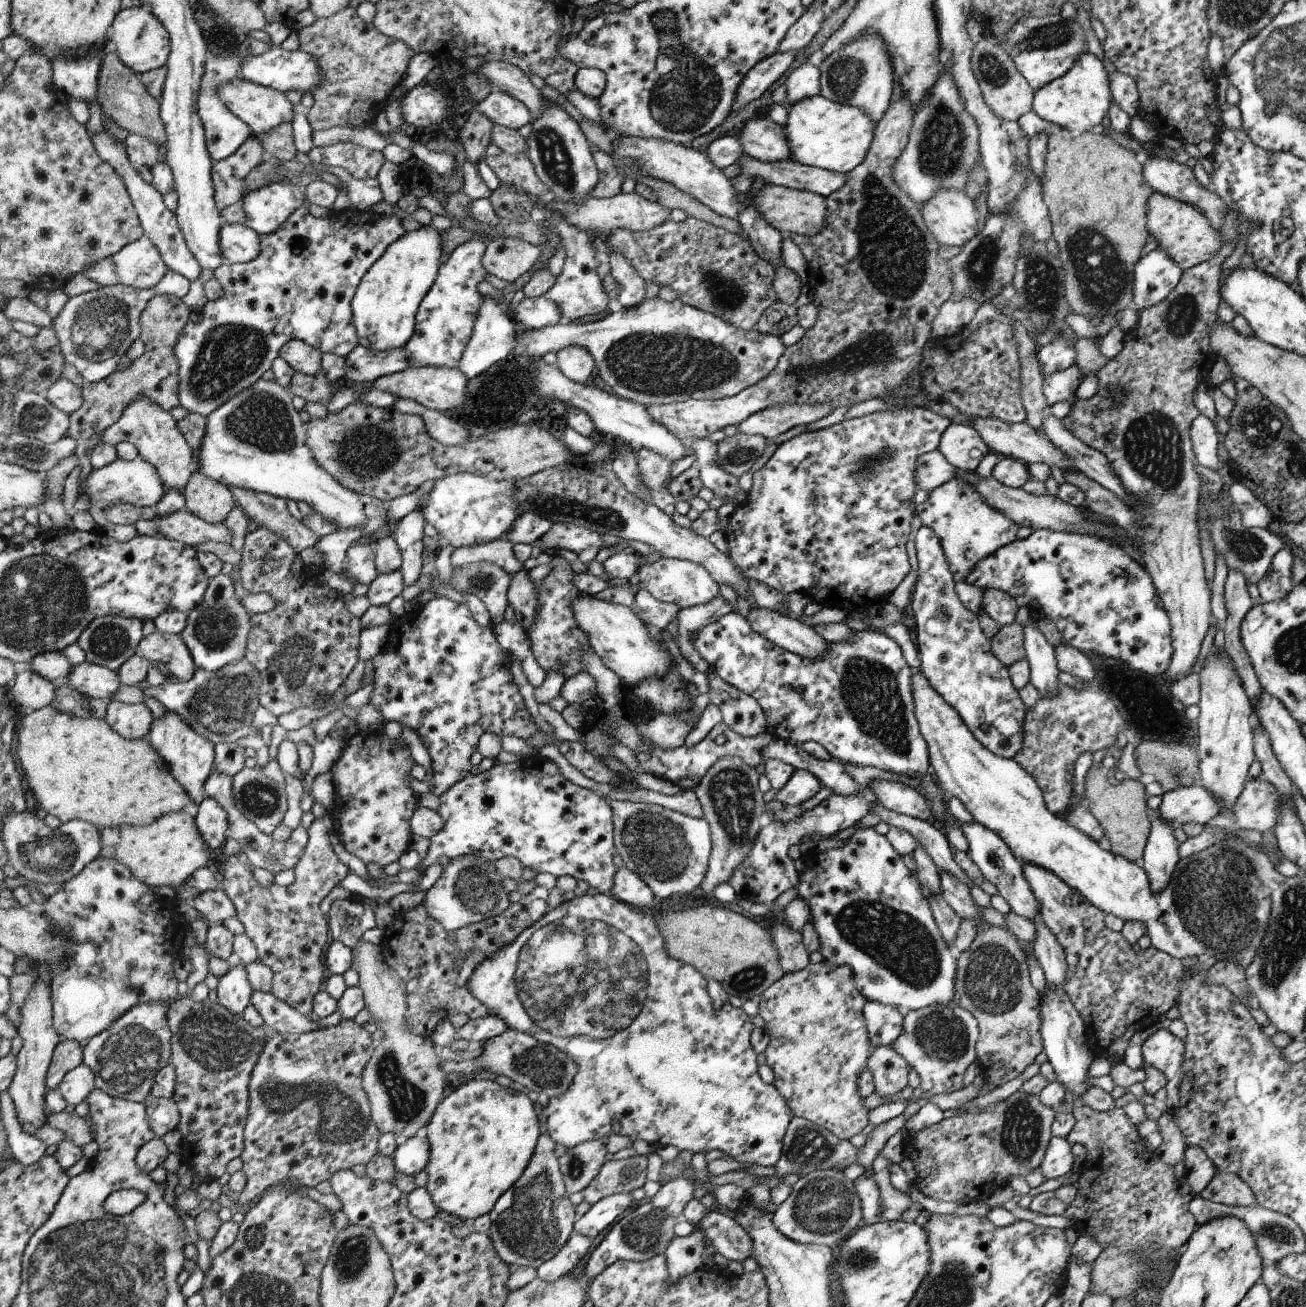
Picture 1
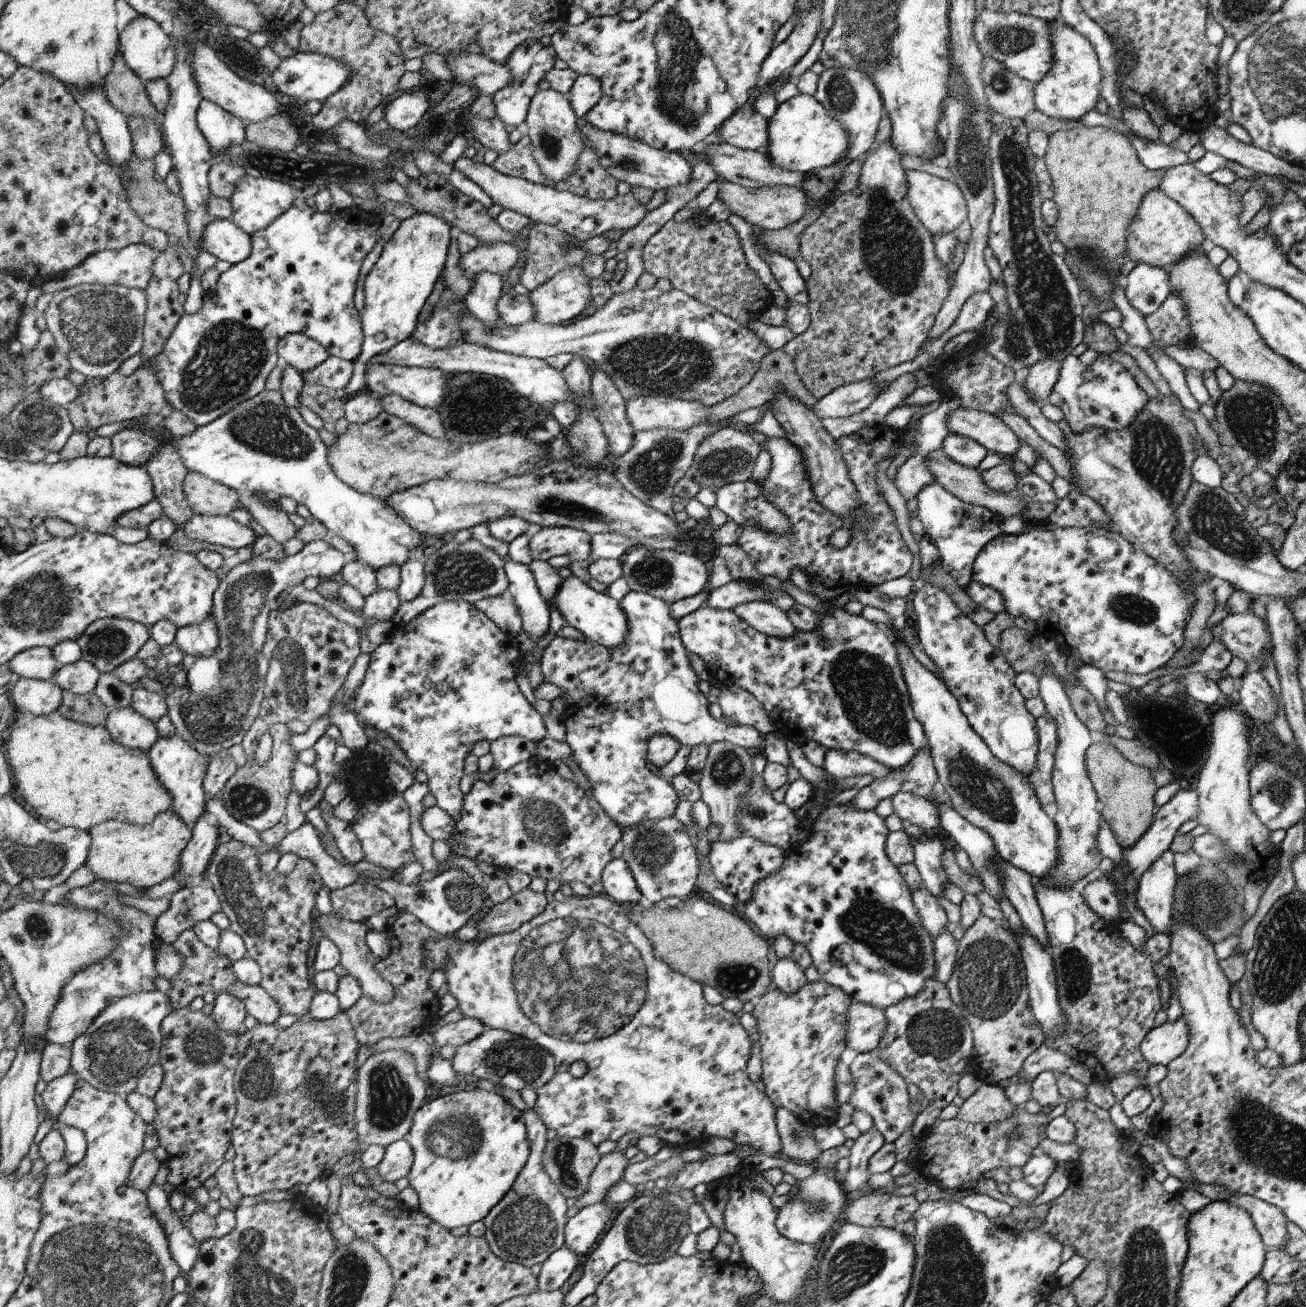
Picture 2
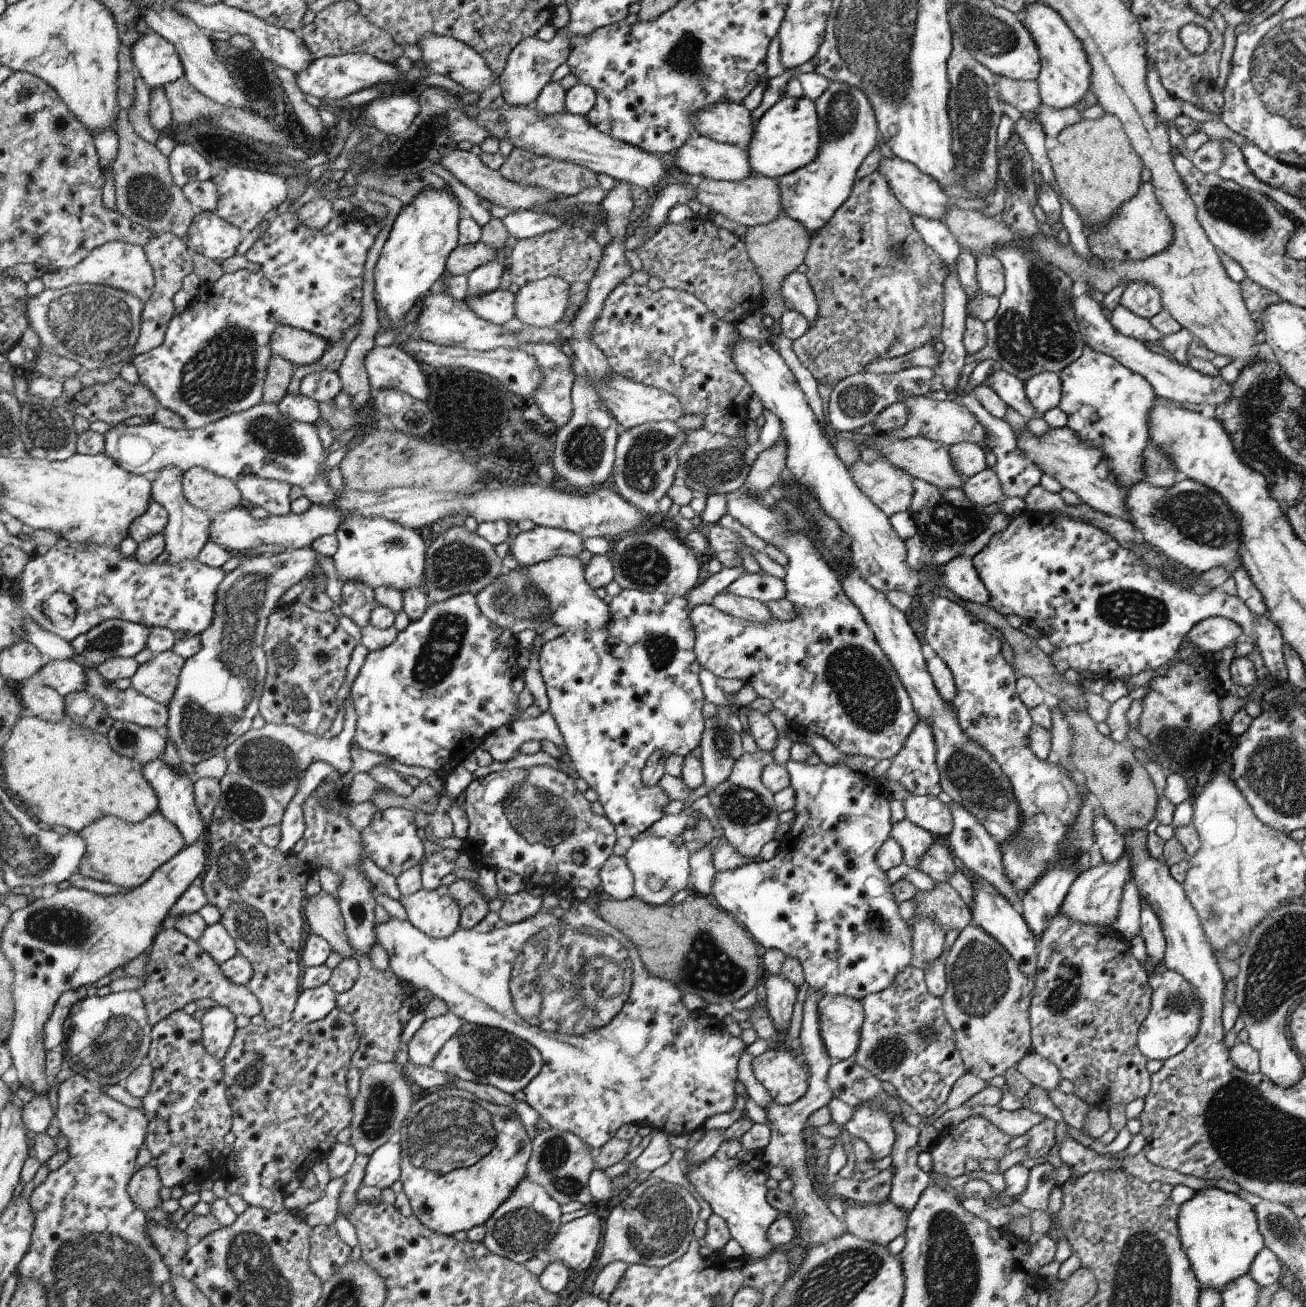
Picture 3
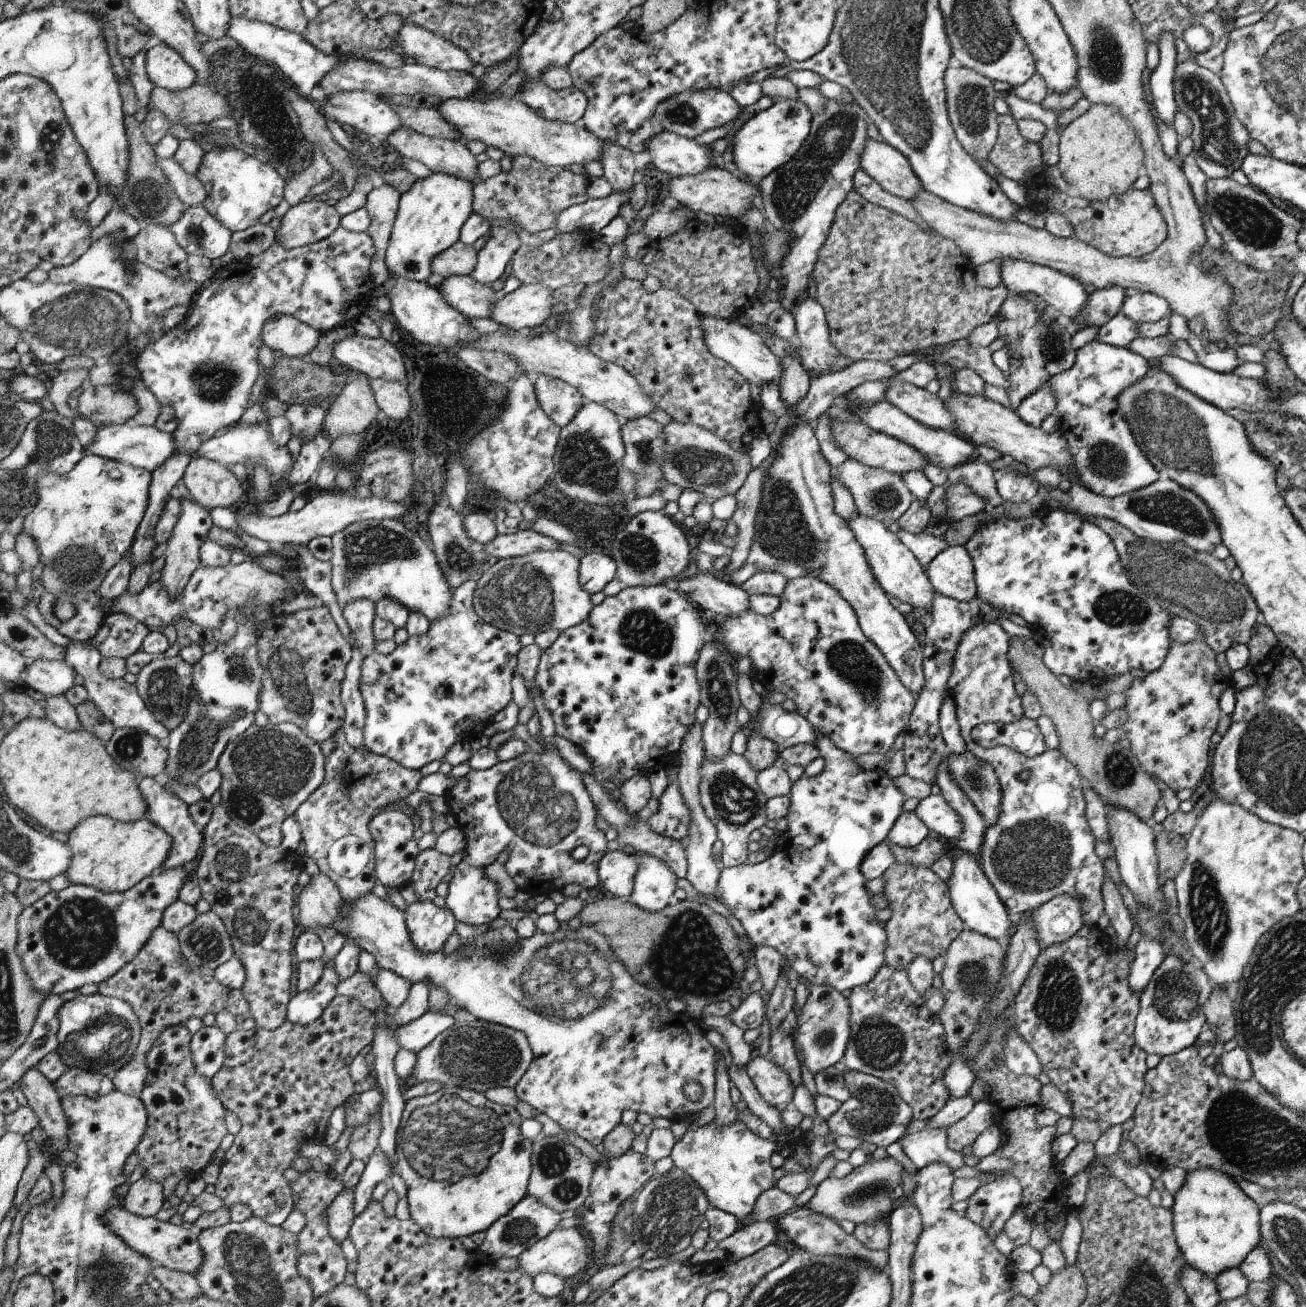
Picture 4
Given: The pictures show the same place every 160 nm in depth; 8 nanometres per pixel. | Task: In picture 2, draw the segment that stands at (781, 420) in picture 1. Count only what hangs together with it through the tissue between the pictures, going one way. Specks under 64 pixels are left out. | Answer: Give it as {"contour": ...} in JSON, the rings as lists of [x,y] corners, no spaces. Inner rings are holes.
{"contour":[[[875,376],[859,380],[858,383],[843,384],[842,387],[835,388],[830,395],[823,396],[810,408],[821,419],[850,418],[866,410],[885,388],[886,386],[877,385]]]}

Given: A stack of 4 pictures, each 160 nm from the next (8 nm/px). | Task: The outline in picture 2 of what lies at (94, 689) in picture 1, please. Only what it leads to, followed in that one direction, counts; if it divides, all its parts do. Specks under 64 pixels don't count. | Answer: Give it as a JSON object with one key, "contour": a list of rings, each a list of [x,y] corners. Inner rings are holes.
{"contour":[[[81,658],[74,664],[60,667],[51,679],[65,691],[84,695],[95,689],[99,676],[100,672],[96,665]]]}

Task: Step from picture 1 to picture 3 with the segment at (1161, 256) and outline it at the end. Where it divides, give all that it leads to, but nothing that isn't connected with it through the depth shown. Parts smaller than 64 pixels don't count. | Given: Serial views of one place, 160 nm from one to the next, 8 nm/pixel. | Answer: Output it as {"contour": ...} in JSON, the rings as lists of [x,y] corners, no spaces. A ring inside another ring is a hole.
{"contour":[[[1144,280],[1128,282],[1128,287],[1120,298],[1120,305],[1138,317],[1148,320],[1163,310],[1158,288],[1152,286],[1152,282],[1148,284]]]}

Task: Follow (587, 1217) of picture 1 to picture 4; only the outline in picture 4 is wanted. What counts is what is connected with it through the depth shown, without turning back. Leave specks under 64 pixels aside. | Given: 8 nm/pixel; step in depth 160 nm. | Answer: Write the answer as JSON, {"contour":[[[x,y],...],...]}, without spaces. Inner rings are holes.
{"contour":[[[579,1224],[574,1228],[556,1228],[551,1235],[541,1239],[534,1247],[528,1248],[518,1256],[519,1270],[533,1278],[544,1272],[556,1274],[565,1280],[576,1276],[588,1264],[588,1244],[586,1244],[586,1238],[580,1234],[578,1227]]]}

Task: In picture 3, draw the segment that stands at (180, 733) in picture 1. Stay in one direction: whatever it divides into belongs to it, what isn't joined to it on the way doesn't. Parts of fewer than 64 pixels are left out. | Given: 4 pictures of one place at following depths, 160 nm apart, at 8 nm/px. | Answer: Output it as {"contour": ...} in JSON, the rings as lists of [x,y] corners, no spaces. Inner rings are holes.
{"contour":[[[160,756],[152,762],[148,762],[148,765],[144,765],[142,767],[144,778],[148,780],[148,784],[155,789],[159,796],[158,811],[179,829],[179,832],[183,834],[184,841],[187,842],[186,846],[190,846],[206,834],[206,824],[196,805],[194,775],[184,772],[182,768],[177,770],[168,766],[163,759],[164,756]]]}

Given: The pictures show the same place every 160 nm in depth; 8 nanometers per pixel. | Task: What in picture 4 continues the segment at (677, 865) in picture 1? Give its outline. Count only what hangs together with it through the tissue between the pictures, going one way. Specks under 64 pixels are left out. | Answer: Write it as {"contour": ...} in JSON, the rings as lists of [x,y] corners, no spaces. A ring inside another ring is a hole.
{"contour":[[[638,852],[636,856],[640,862],[632,895],[627,900],[647,912],[663,911],[677,890],[679,876],[662,857],[650,856],[646,852]]]}

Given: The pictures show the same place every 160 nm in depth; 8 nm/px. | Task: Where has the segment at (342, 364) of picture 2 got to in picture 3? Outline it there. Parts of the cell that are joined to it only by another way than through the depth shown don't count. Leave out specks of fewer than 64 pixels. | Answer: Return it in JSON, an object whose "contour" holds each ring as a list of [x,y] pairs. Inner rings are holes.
{"contour":[[[319,371],[307,375],[300,384],[302,394],[317,402],[330,402],[342,391],[339,375],[333,371]]]}

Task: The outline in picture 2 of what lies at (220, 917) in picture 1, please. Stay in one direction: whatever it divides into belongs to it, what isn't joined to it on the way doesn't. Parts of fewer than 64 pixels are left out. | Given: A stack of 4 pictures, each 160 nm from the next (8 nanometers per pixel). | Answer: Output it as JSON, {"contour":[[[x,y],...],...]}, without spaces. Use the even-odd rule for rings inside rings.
{"contour":[[[181,887],[170,896],[169,901],[169,908],[159,916],[155,928],[161,944],[172,944],[185,930],[222,911],[219,896],[212,887]]]}

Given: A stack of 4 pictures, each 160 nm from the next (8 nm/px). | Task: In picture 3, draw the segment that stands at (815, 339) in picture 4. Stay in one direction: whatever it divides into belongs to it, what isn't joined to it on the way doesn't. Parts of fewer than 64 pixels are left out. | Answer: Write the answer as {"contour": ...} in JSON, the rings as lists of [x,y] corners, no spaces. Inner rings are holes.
{"contour":[[[796,271],[788,274],[782,282],[780,292],[787,309],[800,312],[810,322],[809,326],[816,322],[818,302],[805,274]]]}

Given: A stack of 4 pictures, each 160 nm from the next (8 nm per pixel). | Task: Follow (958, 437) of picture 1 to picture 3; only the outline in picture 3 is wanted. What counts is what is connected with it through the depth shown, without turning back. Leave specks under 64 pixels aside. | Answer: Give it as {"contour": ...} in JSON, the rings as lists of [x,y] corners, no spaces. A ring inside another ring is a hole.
{"contour":[[[960,442],[948,446],[949,456],[952,458],[952,465],[960,476],[971,478],[987,468],[984,445],[970,442]]]}

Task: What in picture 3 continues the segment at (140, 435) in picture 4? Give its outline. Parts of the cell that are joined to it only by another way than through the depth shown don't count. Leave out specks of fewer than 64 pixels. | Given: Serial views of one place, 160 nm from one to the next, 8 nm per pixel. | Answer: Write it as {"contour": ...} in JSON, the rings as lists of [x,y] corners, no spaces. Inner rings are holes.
{"contour":[[[262,402],[197,430],[172,429],[154,421],[143,426],[119,424],[104,436],[105,454],[130,473],[144,475],[169,467],[186,473],[198,466],[234,482],[252,475],[299,486],[311,504],[334,506],[340,496],[330,486],[326,473],[328,451],[322,447],[317,428],[308,422],[290,420],[278,403]]]}

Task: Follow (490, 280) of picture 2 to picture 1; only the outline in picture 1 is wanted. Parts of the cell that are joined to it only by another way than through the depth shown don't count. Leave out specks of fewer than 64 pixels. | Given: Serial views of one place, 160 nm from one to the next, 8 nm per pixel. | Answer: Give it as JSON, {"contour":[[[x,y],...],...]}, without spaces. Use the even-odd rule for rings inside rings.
{"contour":[[[488,297],[483,300],[482,307],[479,308],[478,316],[474,324],[474,334],[459,360],[458,369],[460,369],[467,379],[478,376],[482,371],[491,367],[493,364],[504,360],[511,354],[515,343],[514,320],[510,312],[505,312],[501,304]]]}

